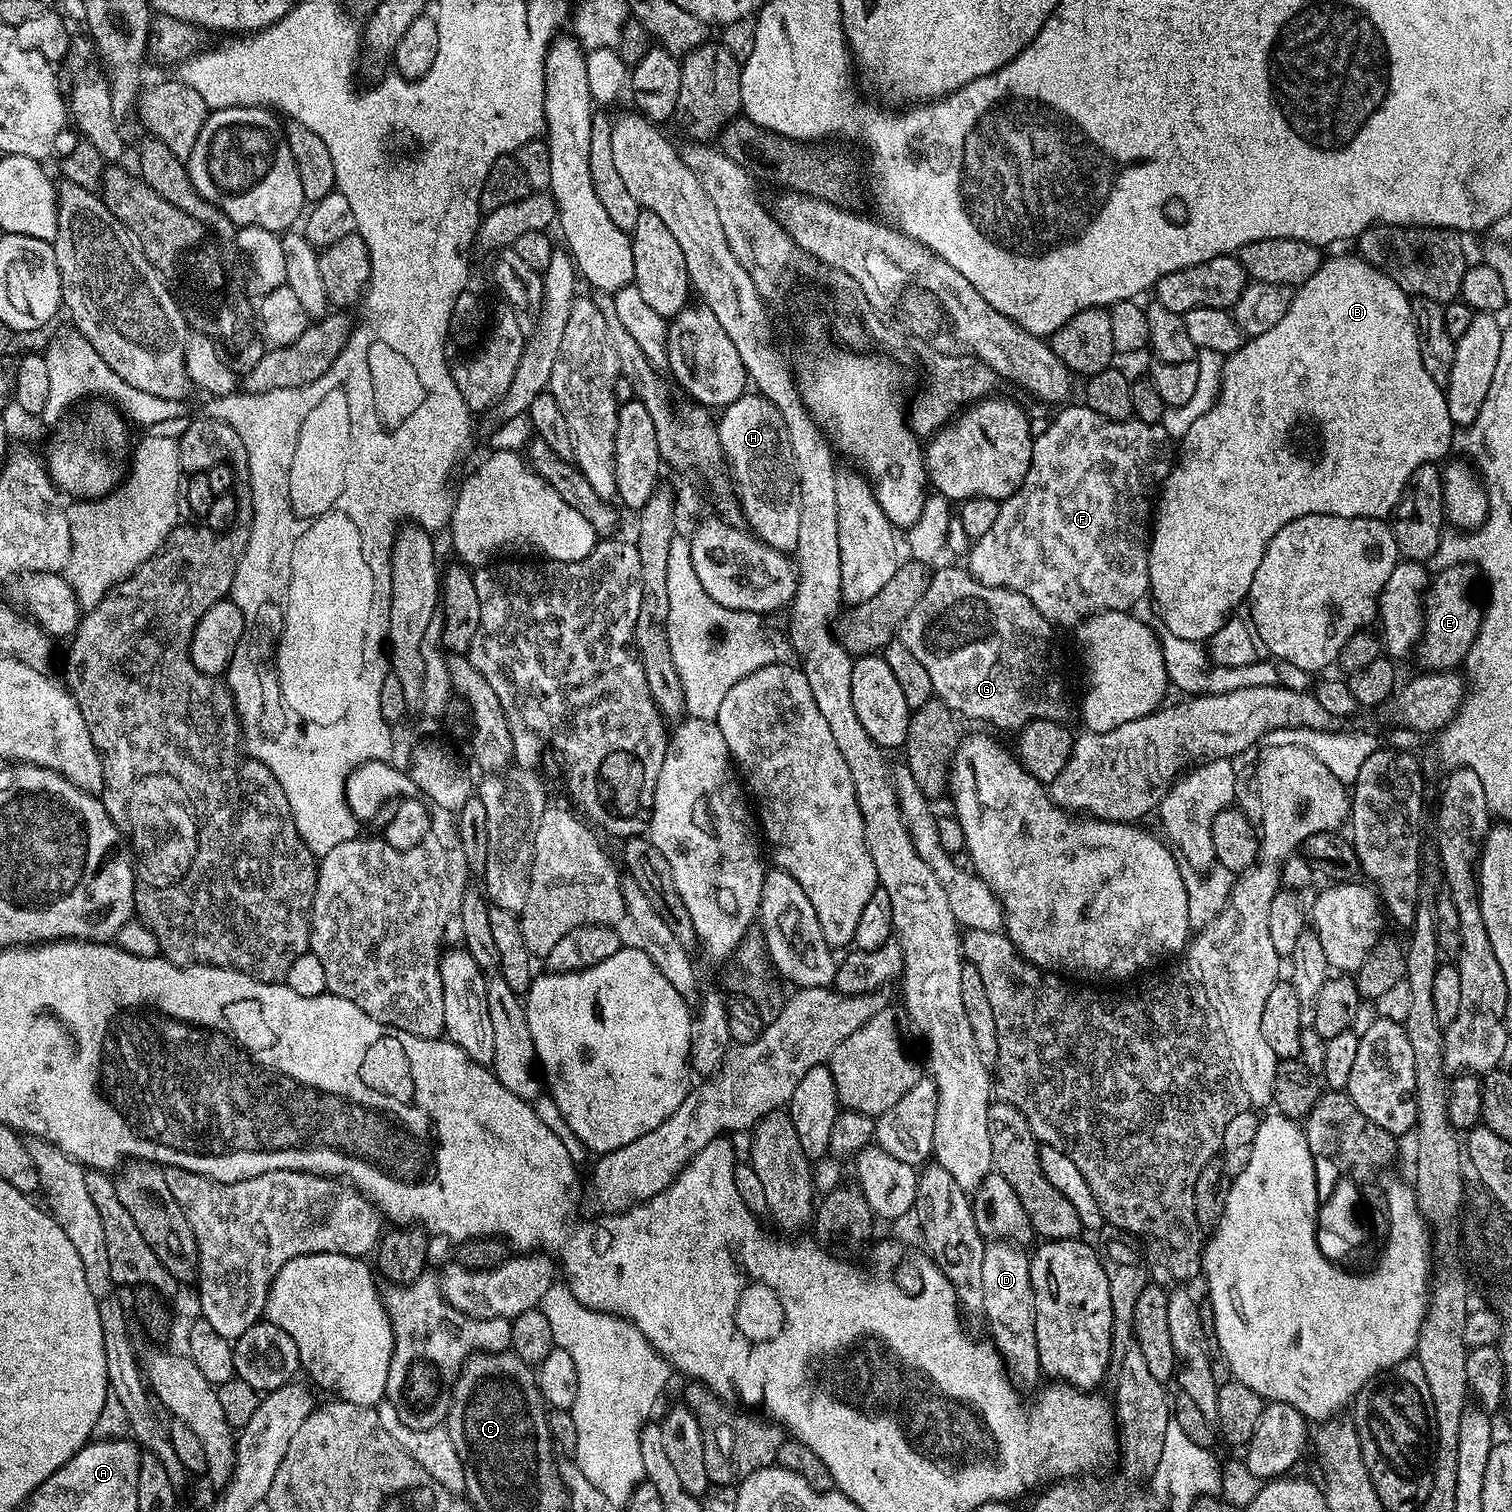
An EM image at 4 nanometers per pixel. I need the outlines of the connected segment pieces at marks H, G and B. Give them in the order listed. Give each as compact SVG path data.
M745 394L734 403L727 404L719 413L716 429L724 451L724 463L730 472L732 468L730 480L734 485L734 495L740 502L740 509L744 511L744 524L757 540L768 547L785 554L795 553L798 546L800 499L796 489L796 471L792 468L790 434L786 434L786 422L782 422L782 414L778 414L778 410L766 397L759 394Z
M967 567L960 568L940 568L937 572L931 573L926 590L918 602L914 602L914 610L906 614L904 621L900 623L898 638L906 645L910 654L922 662L922 666L930 674L933 693L946 705L957 717L969 716L972 720L981 720L984 724L993 724L996 728L1013 728L1019 730L1031 720L1058 720L1063 721L1064 715L1068 712L1068 700L1064 697L1064 684L1056 677L1056 668L1052 665L1052 631L1054 625L1047 620L1040 611L1022 594L1012 592L1009 588L995 588L978 583Z
M1359 254L1324 258L1318 270L1314 270L1314 274L1310 274L1310 278L1292 292L1286 314L1282 314L1282 318L1270 330L1266 330L1266 334L1245 339L1244 345L1225 359L1216 405L1202 414L1202 418L1198 418L1198 422L1194 422L1194 426L1190 426L1190 430L1186 430L1179 441L1178 455L1154 504L1148 544L1150 599L1158 613L1158 620L1160 616L1164 623L1163 631L1178 638L1207 642L1233 615L1236 607L1245 603L1250 582L1254 582L1254 570L1258 570L1262 563L1262 554L1266 554L1270 538L1274 538L1282 526L1294 522L1294 518L1302 518L1311 512L1371 520L1391 517L1396 511L1396 503L1402 498L1402 490L1410 474L1414 474L1418 466L1440 462L1451 450L1452 431L1454 425L1447 410L1444 388L1434 382L1434 378L1426 374L1426 366L1422 366L1416 323L1412 317L1412 300L1408 293L1403 292L1384 273L1383 268L1370 266L1370 262L1363 260Z

